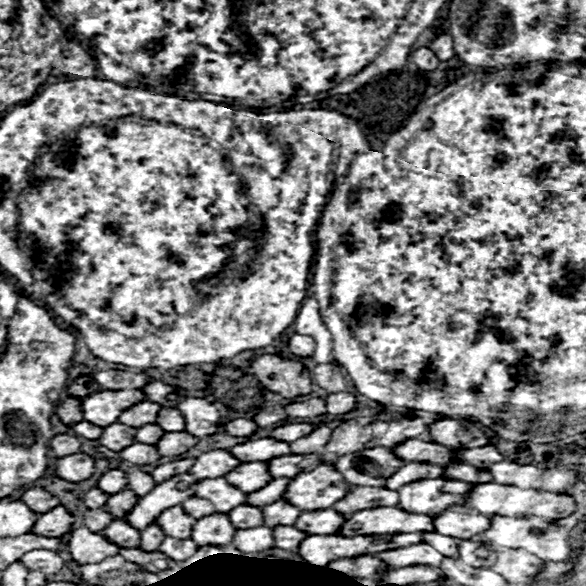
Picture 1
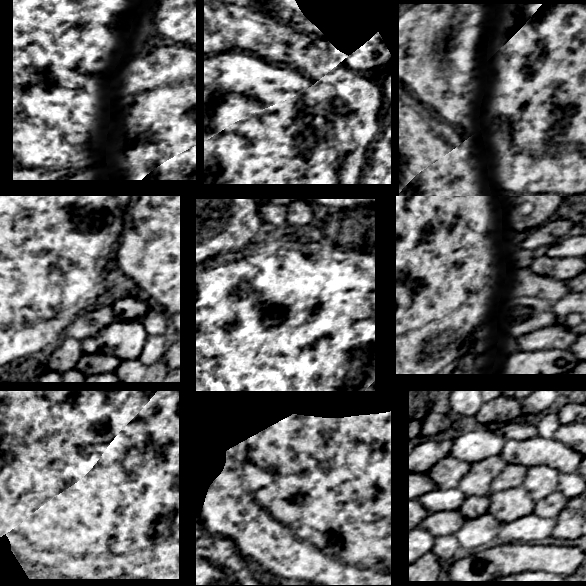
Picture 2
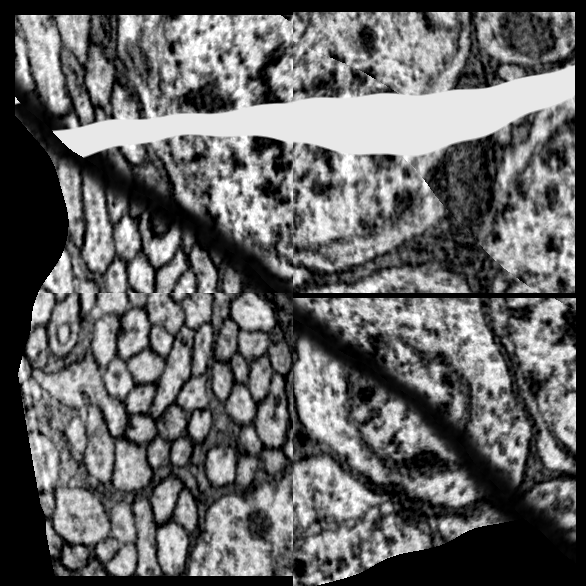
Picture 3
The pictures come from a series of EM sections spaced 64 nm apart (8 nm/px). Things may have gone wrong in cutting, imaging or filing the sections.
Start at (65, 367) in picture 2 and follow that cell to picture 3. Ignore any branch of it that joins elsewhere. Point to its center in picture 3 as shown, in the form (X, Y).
(279, 357)

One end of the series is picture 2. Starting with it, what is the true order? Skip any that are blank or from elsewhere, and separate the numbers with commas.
2, 1, 3

